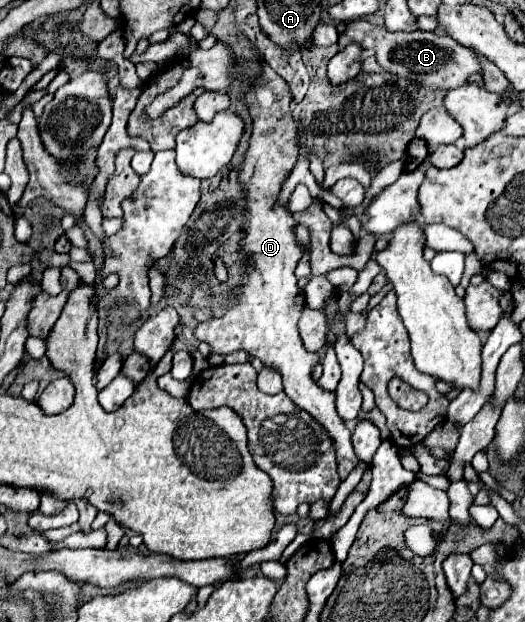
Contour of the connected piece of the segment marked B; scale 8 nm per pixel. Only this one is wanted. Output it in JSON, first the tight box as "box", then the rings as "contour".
{"box":[339,19,481,89],"contour":[[[357,19],[357,21],[347,23],[345,31],[341,33],[339,49],[345,49],[349,43],[355,43],[355,41],[359,45],[363,45],[363,49],[373,49],[379,65],[385,71],[397,73],[399,77],[405,77],[405,79],[413,79],[423,87],[455,89],[459,85],[465,85],[469,75],[481,73],[481,67],[479,67],[475,53],[469,47],[459,45],[457,41],[453,41],[447,35],[435,35],[431,31],[389,33],[385,27],[377,27],[369,21]]]}

